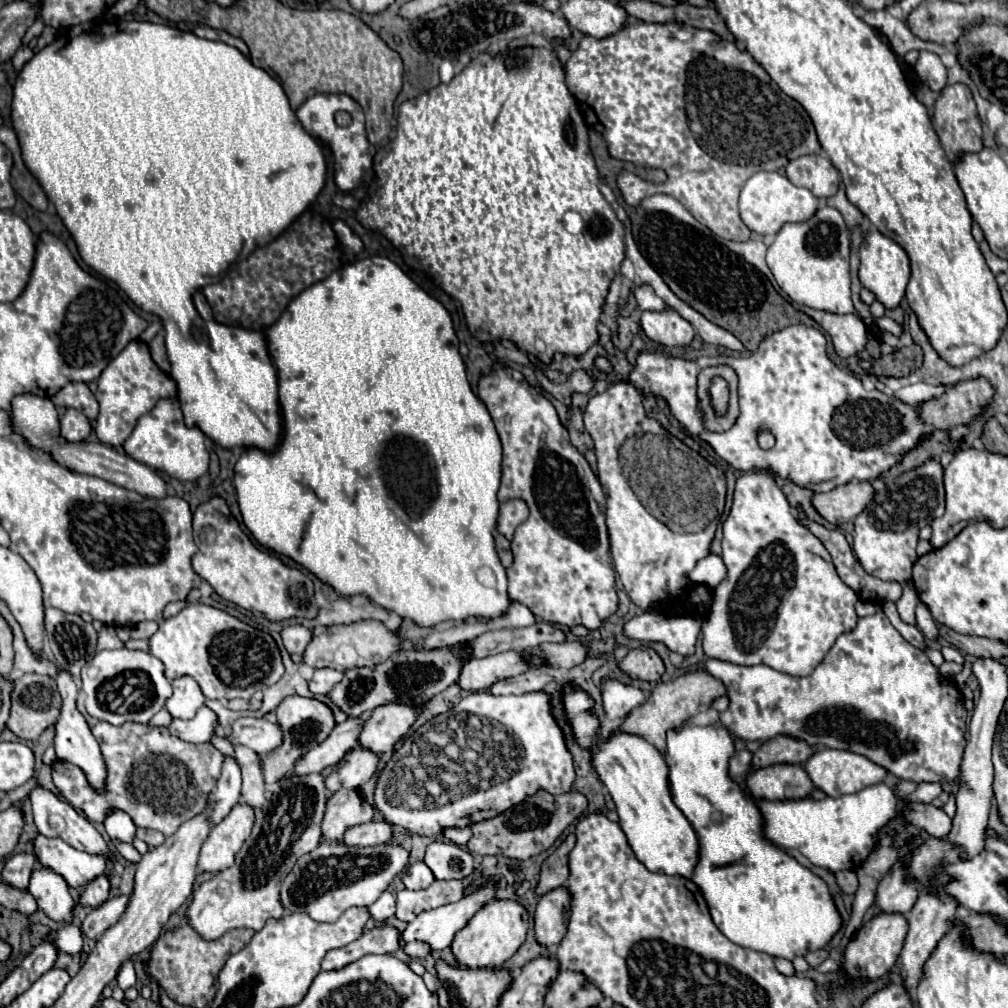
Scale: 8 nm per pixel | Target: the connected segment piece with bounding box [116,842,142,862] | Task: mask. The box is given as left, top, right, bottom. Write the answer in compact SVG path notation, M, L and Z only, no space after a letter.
M116 842L116 846L118 846L118 852L128 860L128 862L138 862L142 856L140 856L140 852L132 846L132 844L120 844L120 842Z

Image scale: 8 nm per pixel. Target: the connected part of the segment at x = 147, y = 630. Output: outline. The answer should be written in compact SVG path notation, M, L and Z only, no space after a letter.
M140 622L138 626L132 628L132 638L150 638L156 632L158 624L156 622Z

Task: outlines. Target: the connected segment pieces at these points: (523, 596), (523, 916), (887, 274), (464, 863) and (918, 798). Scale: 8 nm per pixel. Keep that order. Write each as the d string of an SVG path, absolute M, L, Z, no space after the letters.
M496 368L488 376L484 376L480 380L480 384L478 384L478 398L484 402L486 410L490 412L490 416L494 420L494 426L498 430L500 442L502 442L502 450L504 450L504 456L502 456L502 482L500 482L500 490L498 490L497 494L498 500L499 502L504 502L504 500L512 500L512 498L522 498L528 504L528 508L530 508L528 520L522 522L516 528L514 538L512 538L512 556L514 556L514 562L512 562L510 568L506 568L508 596L510 596L510 600L528 606L532 610L532 614L536 616L536 620L544 620L544 622L550 622L550 624L560 624L562 628L572 628L576 624L582 624L582 626L586 626L590 630L596 630L602 624L602 620L608 618L618 608L618 596L616 596L616 590L614 590L614 576L616 576L616 572L612 568L610 552L608 552L608 530L606 530L605 521L606 498L596 473L584 459L583 454L570 444L568 432L562 426L562 422L560 422L554 406L550 404L550 400L546 396L542 396L534 386L530 386L518 370L514 370L514 368Z
M492 900L462 928L452 942L456 960L468 968L498 968L510 960L516 950L524 944L528 932L528 912L516 900Z
M870 230L864 238L864 244L860 246L858 276L860 276L862 286L868 288L884 308L896 308L902 302L906 284L910 280L910 260L906 256L906 252L894 240L886 238L878 230Z
M432 842L424 862L438 880L462 880L474 872L472 854L466 848L448 842Z
M922 782L922 784L918 786L918 790L916 790L912 796L908 796L908 800L910 800L910 802L930 804L936 796L940 796L940 792L942 792L942 786L940 786L938 782Z

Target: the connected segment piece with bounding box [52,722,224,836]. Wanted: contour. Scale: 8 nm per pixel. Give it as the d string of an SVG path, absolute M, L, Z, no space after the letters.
M98 722L92 732L100 742L102 756L108 766L104 794L88 788L86 776L80 772L80 768L60 760L52 764L52 778L56 788L92 822L104 822L108 808L120 808L132 816L138 828L152 828L164 836L172 836L172 832L176 832L184 820L190 820L204 810L206 800L220 778L224 762L224 756L218 748L212 744L190 744L170 736L170 730L164 726L136 722L122 726Z

